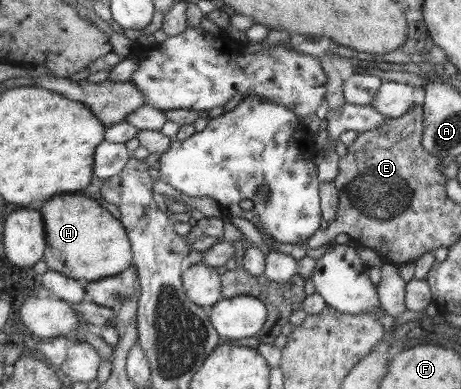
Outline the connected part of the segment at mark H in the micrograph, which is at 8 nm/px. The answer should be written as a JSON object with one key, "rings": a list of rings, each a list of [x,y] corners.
{"rings":[[[82,193],[56,195],[39,208],[45,224],[46,266],[71,279],[86,283],[120,274],[132,263],[127,231],[97,201]]]}

